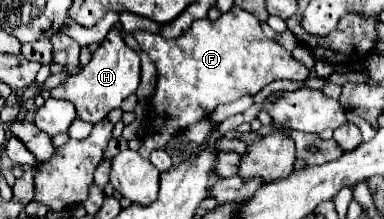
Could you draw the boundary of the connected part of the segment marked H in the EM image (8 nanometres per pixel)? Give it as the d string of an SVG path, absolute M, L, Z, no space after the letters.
M111 30L101 46L93 52L87 66L83 66L77 74L69 76L65 82L61 82L57 88L51 90L53 98L69 100L77 108L77 116L81 120L87 120L91 124L101 122L113 108L119 108L121 102L131 96L139 86L139 54L131 50L125 42L119 30Z

